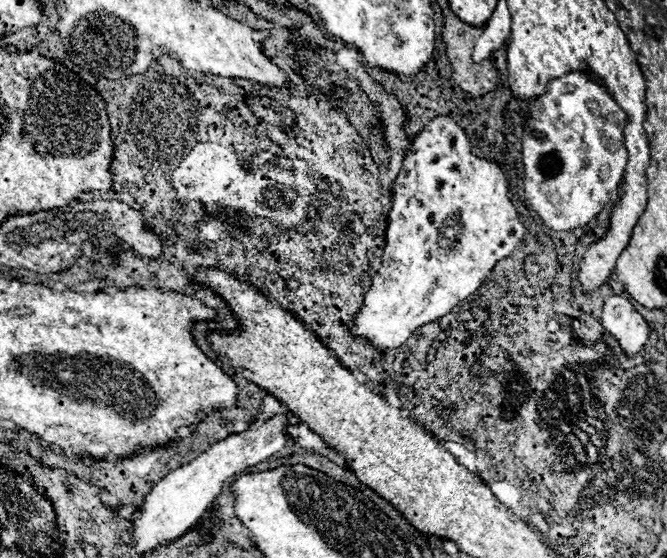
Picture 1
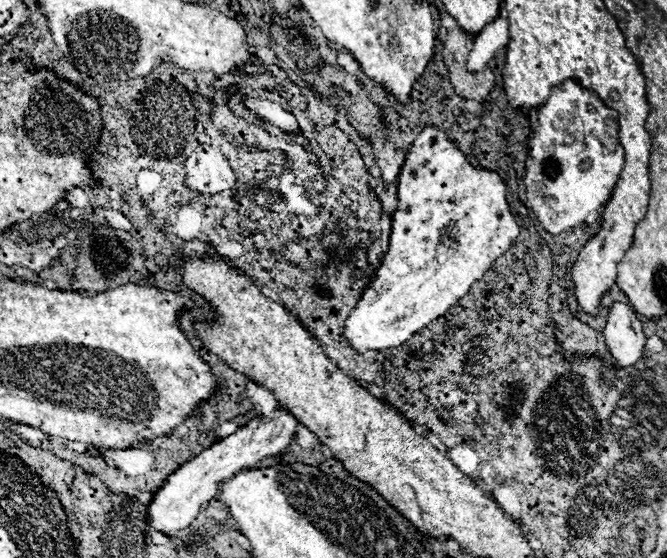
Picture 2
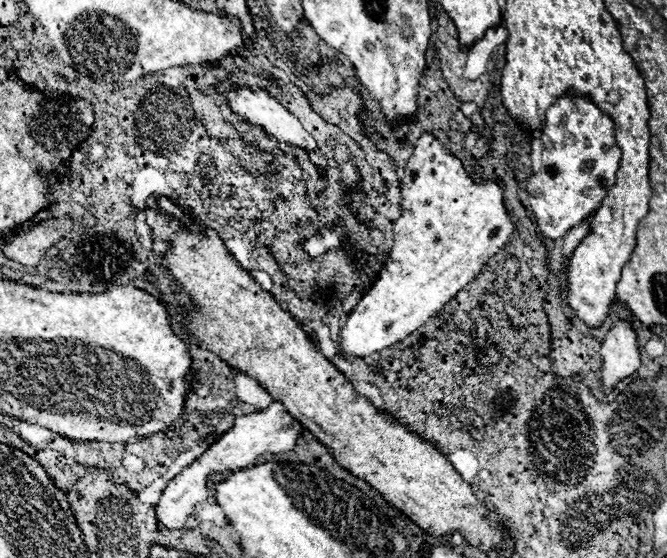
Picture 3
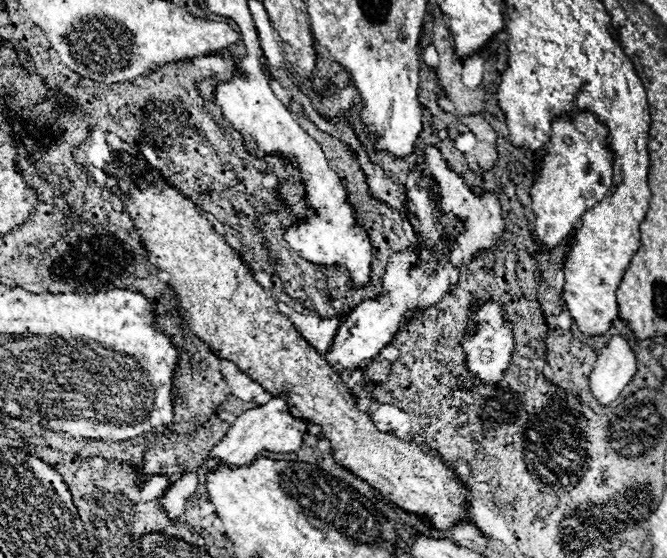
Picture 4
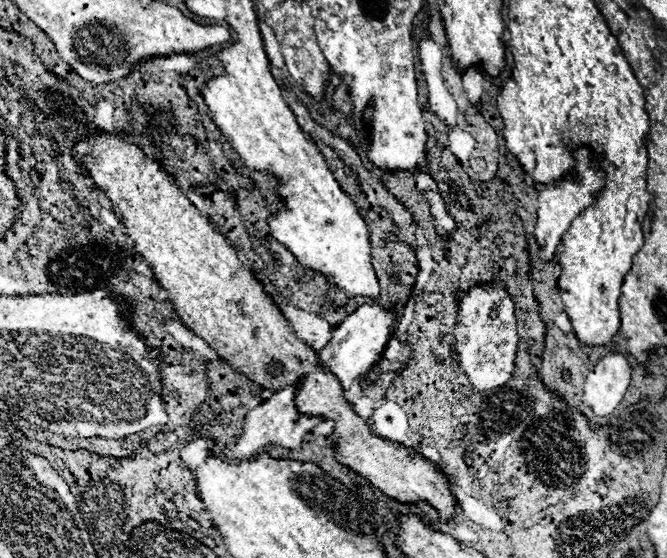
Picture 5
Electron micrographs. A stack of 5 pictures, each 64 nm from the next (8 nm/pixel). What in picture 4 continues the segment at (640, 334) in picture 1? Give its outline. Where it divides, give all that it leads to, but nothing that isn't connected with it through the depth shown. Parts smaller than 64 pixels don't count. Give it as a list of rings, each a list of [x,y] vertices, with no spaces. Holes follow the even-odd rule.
[[[612,336],[590,372],[590,394],[608,408],[636,374],[636,358],[626,338]]]

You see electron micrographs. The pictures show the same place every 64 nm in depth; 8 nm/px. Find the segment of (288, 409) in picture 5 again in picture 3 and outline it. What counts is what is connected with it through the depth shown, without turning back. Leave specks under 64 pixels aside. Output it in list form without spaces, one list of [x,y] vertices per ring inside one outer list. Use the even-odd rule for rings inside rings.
[[[274,400],[266,410],[238,416],[234,420],[234,426],[216,444],[212,444],[198,460],[194,460],[190,466],[186,466],[182,472],[178,472],[170,480],[170,484],[166,486],[166,490],[162,492],[162,496],[156,504],[158,520],[168,528],[182,528],[186,518],[194,512],[194,506],[198,502],[206,500],[208,476],[218,474],[218,472],[230,474],[234,470],[254,466],[258,456],[262,456],[262,454],[278,454],[278,452],[294,450],[294,446],[298,444],[298,438],[302,434],[302,428],[304,426],[298,420],[292,420],[292,416],[288,416],[288,410],[284,408],[284,404],[278,400]]]

